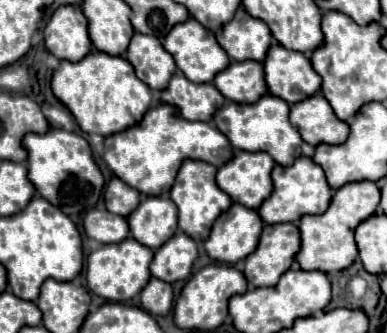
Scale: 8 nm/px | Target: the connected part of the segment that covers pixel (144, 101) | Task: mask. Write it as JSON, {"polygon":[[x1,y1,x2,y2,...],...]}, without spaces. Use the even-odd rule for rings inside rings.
{"polygon":[[92,50,78,62,62,60,52,74,50,86,54,96,74,114,80,128,100,136,110,136,138,124,152,102,152,90,142,80,136,80,124,56,110,56,98,50]]}

